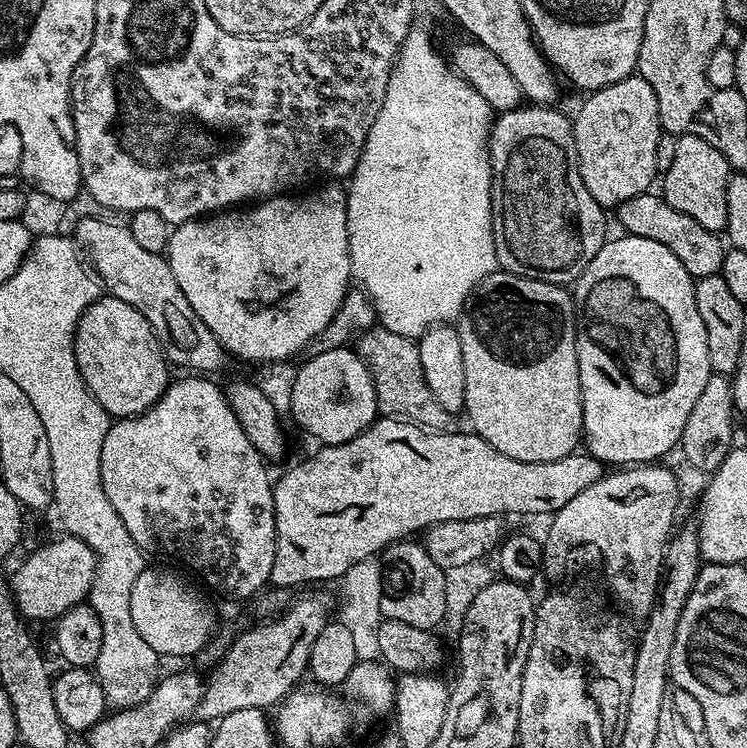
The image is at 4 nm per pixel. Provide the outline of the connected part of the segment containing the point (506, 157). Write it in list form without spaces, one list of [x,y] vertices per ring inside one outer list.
[[[521,106],[512,108],[508,112],[499,113],[492,121],[492,130],[488,134],[488,157],[492,167],[492,233],[496,247],[496,263],[503,271],[518,274],[522,278],[534,278],[551,284],[571,285],[586,270],[586,266],[598,254],[598,250],[606,242],[604,236],[605,209],[601,208],[594,198],[590,198],[590,190],[582,182],[580,167],[576,161],[576,147],[572,133],[572,120],[564,117],[562,113],[555,112],[552,106]]]

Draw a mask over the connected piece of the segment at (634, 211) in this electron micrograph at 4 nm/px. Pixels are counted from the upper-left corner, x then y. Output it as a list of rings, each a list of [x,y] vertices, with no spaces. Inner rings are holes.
[[[651,191],[622,202],[615,209],[614,216],[621,224],[623,231],[638,238],[654,238],[654,242],[662,242],[666,250],[670,250],[686,266],[686,270],[694,278],[715,276],[722,266],[722,258],[726,251],[726,244],[717,233],[706,230],[706,226],[694,222],[690,214],[682,214],[682,210],[674,210],[670,202],[666,202],[663,195],[652,196]]]

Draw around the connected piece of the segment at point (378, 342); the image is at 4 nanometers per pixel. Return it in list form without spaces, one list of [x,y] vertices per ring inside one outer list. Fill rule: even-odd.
[[[373,326],[358,336],[358,351],[364,360],[364,365],[370,370],[374,390],[376,391],[376,410],[388,418],[403,418],[410,424],[416,424],[419,428],[427,428],[429,432],[454,432],[458,424],[455,424],[453,413],[441,406],[434,394],[430,394],[430,386],[426,386],[426,374],[422,374],[422,358],[420,357],[420,345],[416,340],[406,338],[402,334],[394,334],[394,330],[386,330],[379,326]]]

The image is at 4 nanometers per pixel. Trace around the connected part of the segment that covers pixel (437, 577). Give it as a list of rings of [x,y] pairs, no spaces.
[[[412,538],[397,540],[382,553],[383,572],[381,588],[381,614],[385,620],[406,622],[406,626],[436,630],[445,623],[446,586],[449,577],[430,558],[423,543]]]

